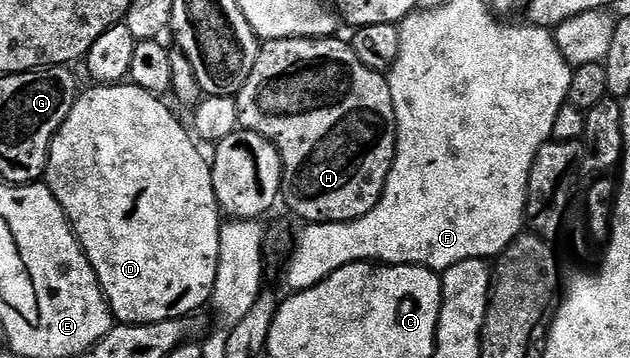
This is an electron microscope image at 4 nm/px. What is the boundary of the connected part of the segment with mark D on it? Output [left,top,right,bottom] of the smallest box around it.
[45,22,224,324]

